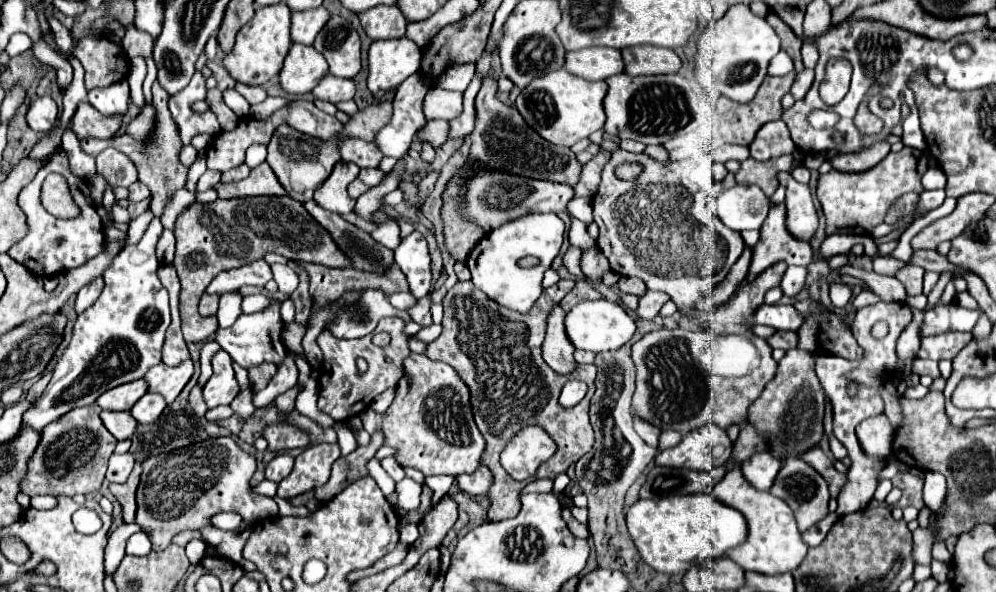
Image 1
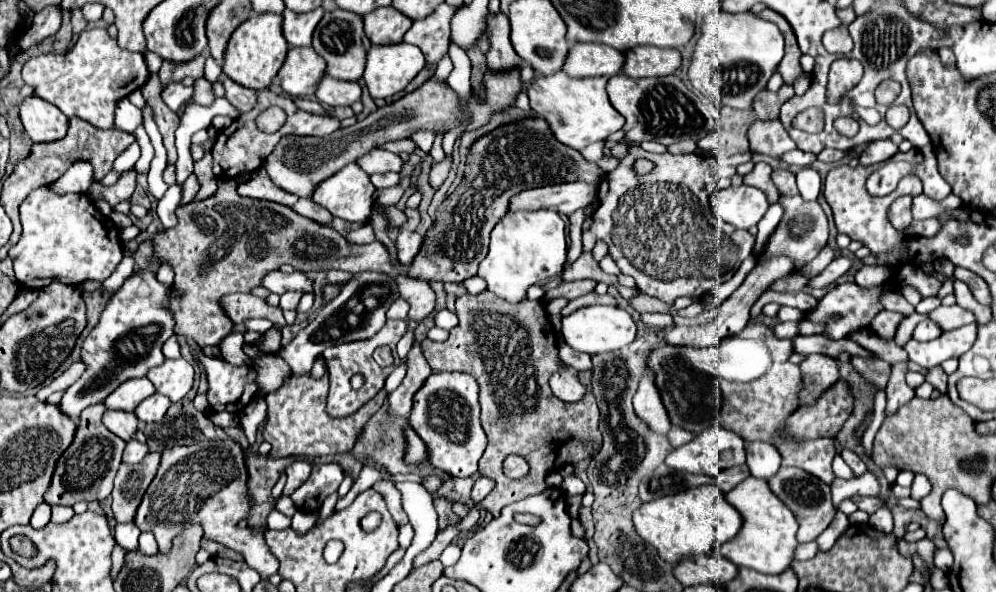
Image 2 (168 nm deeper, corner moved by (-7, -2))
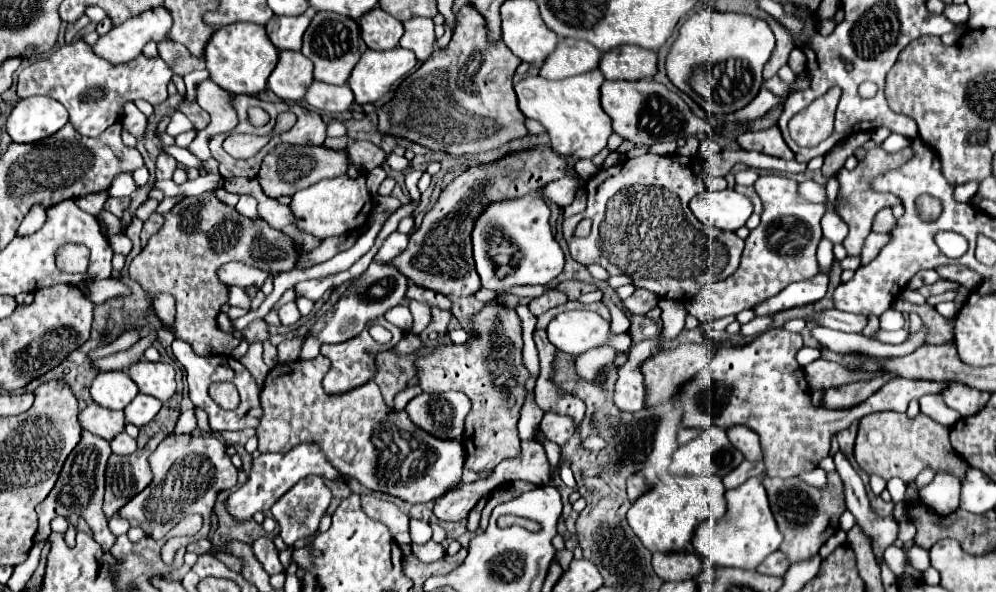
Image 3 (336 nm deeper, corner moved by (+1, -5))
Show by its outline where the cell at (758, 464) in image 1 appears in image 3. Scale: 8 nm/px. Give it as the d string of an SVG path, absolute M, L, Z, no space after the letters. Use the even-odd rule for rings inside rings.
M731 427L727 431L729 441L737 447L737 451L743 453L745 461L749 463L761 463L763 461L763 449L757 439L757 433L749 431L749 427Z

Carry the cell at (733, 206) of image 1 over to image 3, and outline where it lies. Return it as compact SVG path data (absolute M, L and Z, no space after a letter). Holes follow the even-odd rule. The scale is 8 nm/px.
M735 189L703 191L689 205L697 219L709 227L737 231L753 213L753 201Z

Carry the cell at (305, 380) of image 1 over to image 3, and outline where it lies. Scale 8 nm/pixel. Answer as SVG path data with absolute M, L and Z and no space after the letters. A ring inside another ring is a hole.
M411 519L409 533L411 533L413 543L427 543L431 539L431 525L421 519Z

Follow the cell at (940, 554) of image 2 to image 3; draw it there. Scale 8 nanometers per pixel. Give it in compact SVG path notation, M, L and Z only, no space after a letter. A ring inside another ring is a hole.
M913 545L913 547L909 549L909 561L911 561L911 565L913 565L917 571L921 571L921 573L931 567L929 551L925 551L923 547L917 547L917 545Z

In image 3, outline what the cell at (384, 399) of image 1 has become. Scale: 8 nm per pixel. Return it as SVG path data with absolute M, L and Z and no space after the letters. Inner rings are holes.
M393 231L393 233L383 241L381 249L377 251L375 261L377 261L377 263L381 263L381 261L387 263L387 261L391 261L395 255L399 255L401 251L405 251L407 243L409 243L409 237L407 237L407 235L399 233L399 231Z

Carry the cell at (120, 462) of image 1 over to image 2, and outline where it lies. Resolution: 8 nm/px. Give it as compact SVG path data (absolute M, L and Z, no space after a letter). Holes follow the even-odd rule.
M131 438L131 440L127 442L127 446L125 446L123 462L127 462L127 464L137 464L137 462L143 460L143 456L145 456L147 452L149 452L149 450L147 450L147 444L141 444L141 442L137 442L135 438Z

